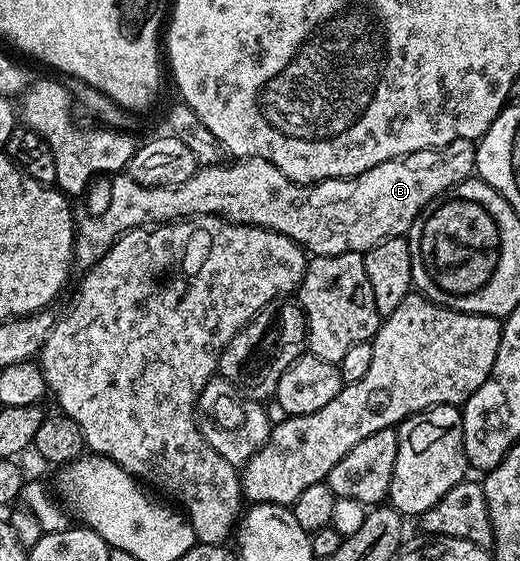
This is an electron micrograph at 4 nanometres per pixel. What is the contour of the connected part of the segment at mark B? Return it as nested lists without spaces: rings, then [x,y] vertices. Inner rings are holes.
[[[471,138],[454,140],[439,150],[420,150],[417,154],[409,154],[407,158],[383,162],[353,178],[328,178],[315,184],[290,180],[285,174],[278,172],[274,164],[261,158],[242,158],[229,163],[229,166],[200,166],[196,174],[181,186],[143,186],[126,172],[111,175],[107,179],[108,191],[104,194],[104,203],[97,210],[84,210],[81,214],[79,211],[75,215],[76,243],[72,249],[75,265],[80,268],[94,265],[116,243],[116,239],[128,230],[175,222],[197,214],[214,214],[228,222],[238,222],[241,226],[261,226],[282,236],[290,236],[290,240],[303,246],[312,256],[346,252],[358,254],[387,238],[407,235],[414,220],[429,202],[446,193],[451,186],[473,177],[476,169],[476,142]]]

